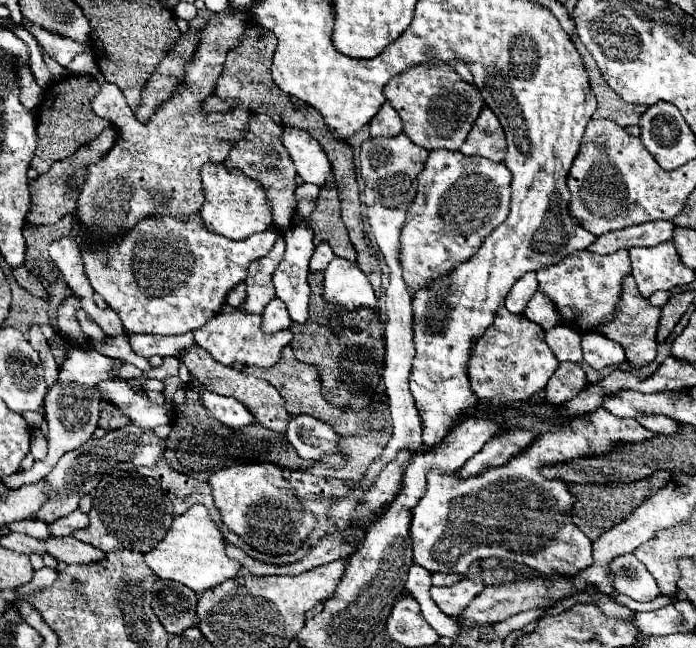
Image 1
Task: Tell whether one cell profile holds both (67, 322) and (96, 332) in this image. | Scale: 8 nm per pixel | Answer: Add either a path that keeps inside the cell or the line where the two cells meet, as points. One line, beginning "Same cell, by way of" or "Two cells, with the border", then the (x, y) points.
Two cells, with the border (80, 308), (76, 311), (76, 317), (79, 326), (84, 330), (84, 333), (87, 335), (88, 340)

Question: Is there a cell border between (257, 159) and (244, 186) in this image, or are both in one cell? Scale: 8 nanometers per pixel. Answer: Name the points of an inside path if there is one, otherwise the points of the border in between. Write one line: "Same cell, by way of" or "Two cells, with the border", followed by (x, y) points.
Two cells, with the border (224, 162), (227, 168), (243, 171), (248, 177), (258, 181), (264, 187), (269, 204), (272, 206), (274, 228)

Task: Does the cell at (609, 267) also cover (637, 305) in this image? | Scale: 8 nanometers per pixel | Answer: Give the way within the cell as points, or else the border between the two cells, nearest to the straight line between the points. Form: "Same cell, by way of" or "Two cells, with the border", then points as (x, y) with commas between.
Two cells, with the border (595, 330), (602, 323), (610, 322), (614, 318), (618, 301), (620, 301), (622, 281), (626, 278), (626, 275), (631, 274)

